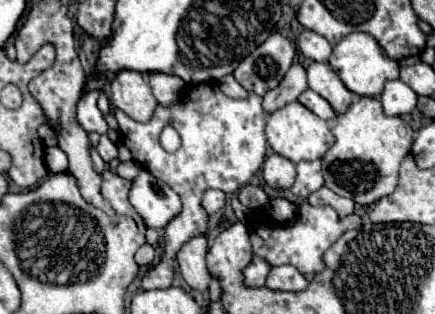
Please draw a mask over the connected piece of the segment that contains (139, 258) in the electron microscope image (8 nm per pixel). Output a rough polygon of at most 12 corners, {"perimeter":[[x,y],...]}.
{"perimeter":[[148,243],[138,249],[136,263],[140,267],[152,265],[156,257]]}

